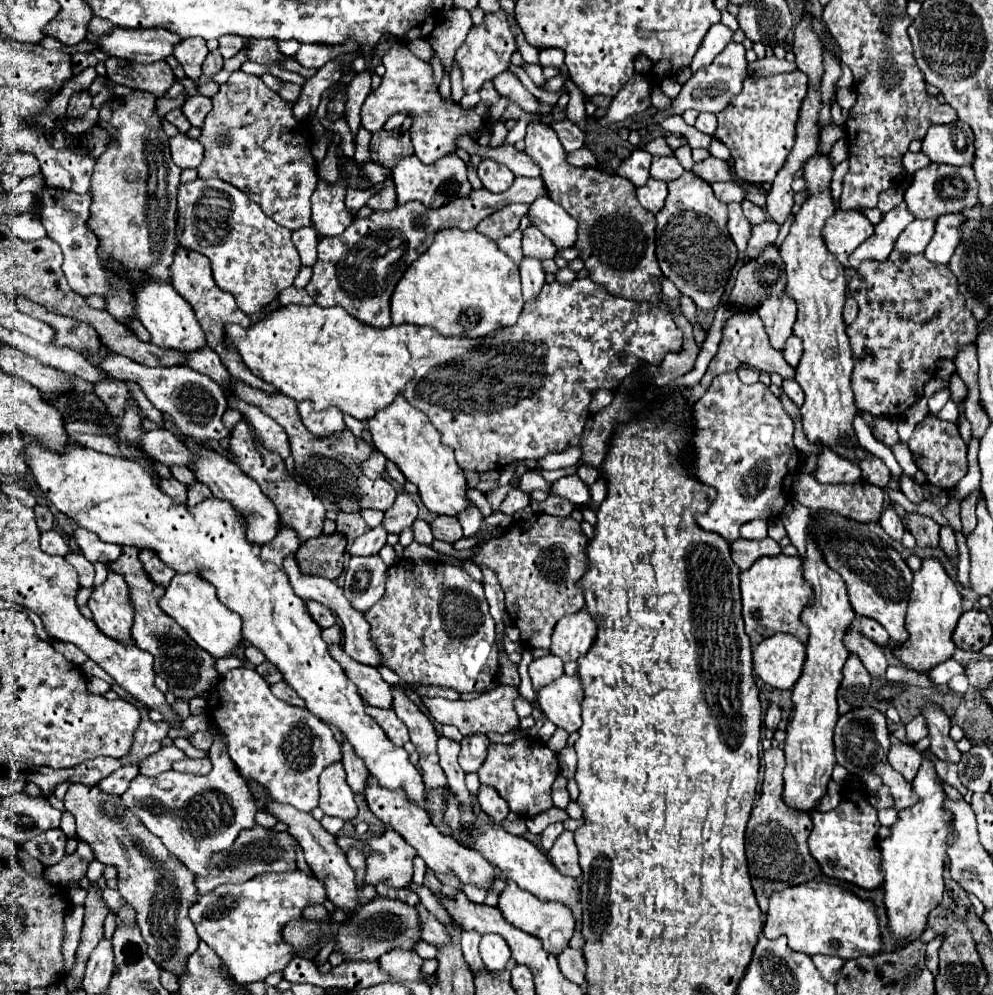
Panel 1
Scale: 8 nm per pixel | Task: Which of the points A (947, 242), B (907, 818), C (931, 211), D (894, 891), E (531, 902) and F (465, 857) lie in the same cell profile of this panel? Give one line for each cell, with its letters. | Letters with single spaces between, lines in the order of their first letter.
A
B D
C
E
F

